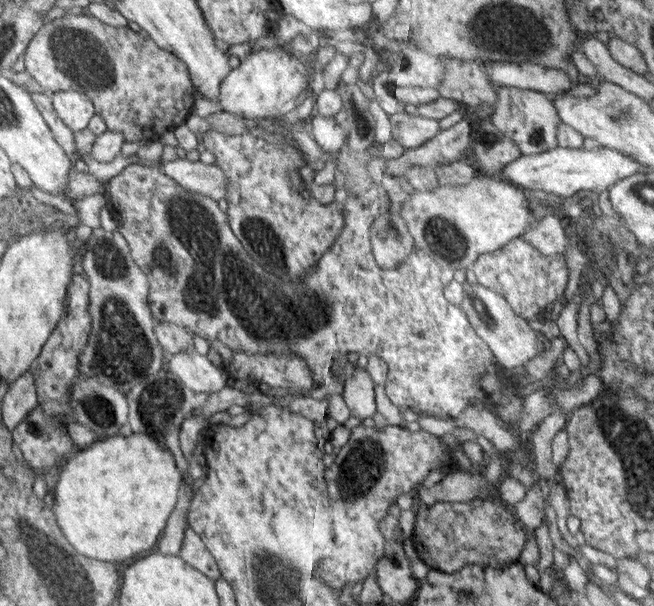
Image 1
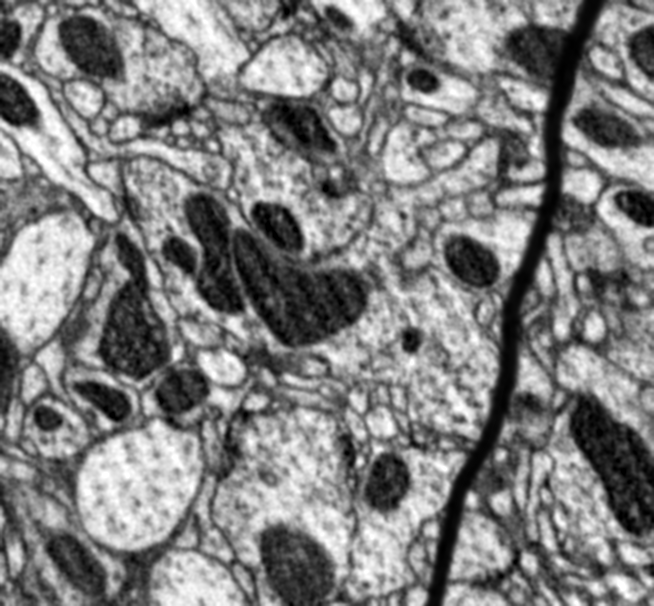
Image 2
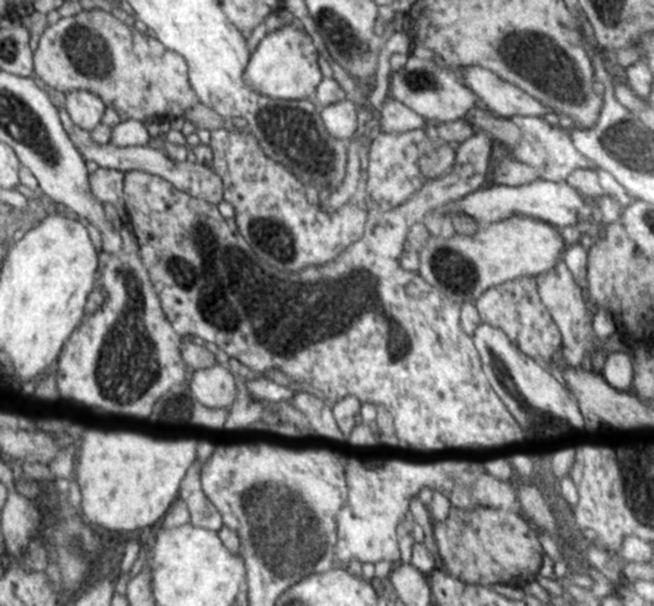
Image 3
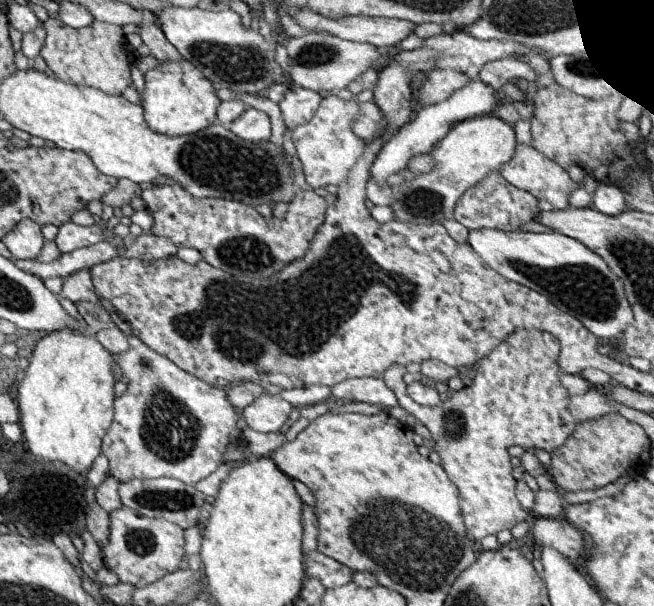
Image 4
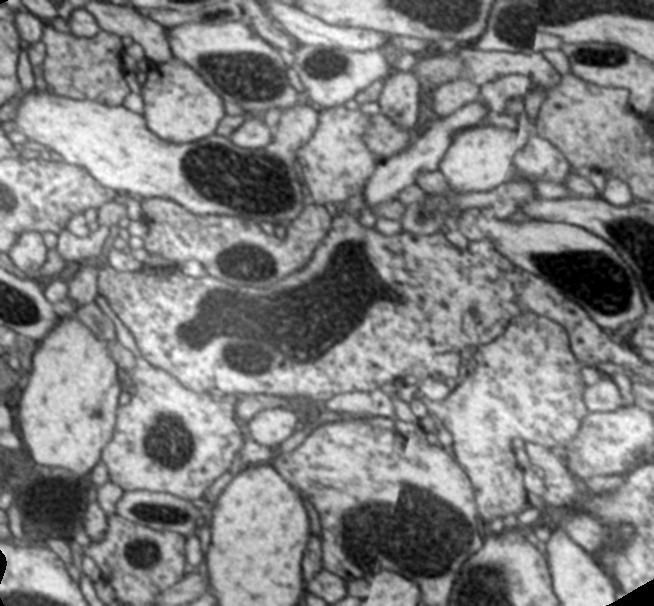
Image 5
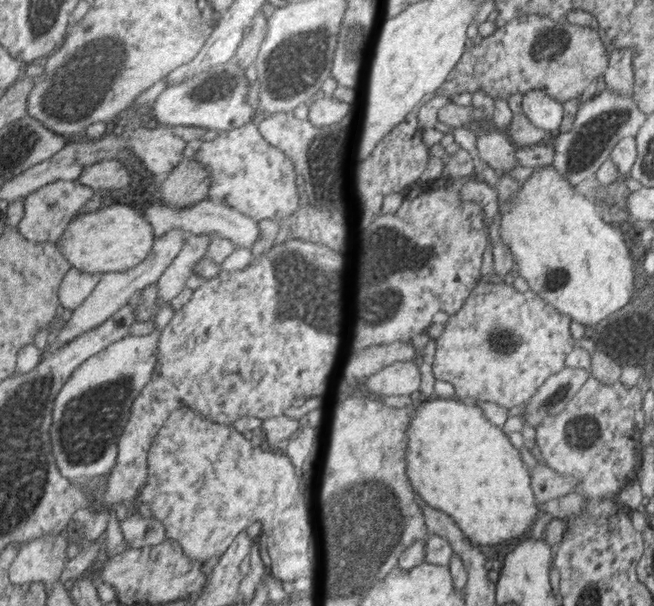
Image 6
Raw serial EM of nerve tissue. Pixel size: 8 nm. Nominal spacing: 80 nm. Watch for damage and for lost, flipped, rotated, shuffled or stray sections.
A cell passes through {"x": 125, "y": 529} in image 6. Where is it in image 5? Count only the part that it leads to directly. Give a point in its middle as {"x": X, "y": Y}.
{"x": 603, "y": 396}

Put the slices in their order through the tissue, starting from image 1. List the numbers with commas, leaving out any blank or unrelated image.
1, 2, 3, 4, 5, 6

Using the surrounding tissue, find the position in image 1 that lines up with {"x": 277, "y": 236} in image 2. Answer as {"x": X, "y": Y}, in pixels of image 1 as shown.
{"x": 266, "y": 247}

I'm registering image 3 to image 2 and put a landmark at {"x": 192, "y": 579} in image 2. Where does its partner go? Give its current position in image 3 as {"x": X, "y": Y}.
{"x": 180, "y": 551}

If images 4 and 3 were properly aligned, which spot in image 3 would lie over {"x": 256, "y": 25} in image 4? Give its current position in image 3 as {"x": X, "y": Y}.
{"x": 396, "y": 27}

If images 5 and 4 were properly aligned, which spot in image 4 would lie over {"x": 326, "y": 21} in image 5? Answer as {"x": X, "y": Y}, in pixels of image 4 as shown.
{"x": 328, "y": 9}

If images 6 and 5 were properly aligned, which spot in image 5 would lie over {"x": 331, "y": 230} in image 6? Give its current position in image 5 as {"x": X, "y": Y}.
{"x": 307, "y": 239}

